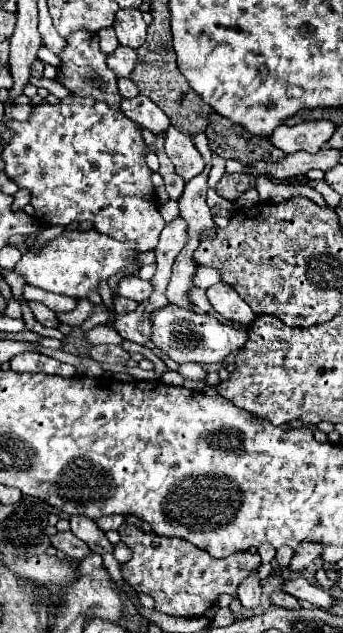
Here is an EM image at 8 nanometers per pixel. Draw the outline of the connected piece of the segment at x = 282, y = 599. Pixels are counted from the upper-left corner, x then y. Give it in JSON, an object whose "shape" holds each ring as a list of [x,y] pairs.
{"shape":[[[277,592],[277,594],[273,594],[273,604],[281,606],[281,608],[301,608],[301,602],[299,602],[295,596],[287,594],[287,592]]]}

